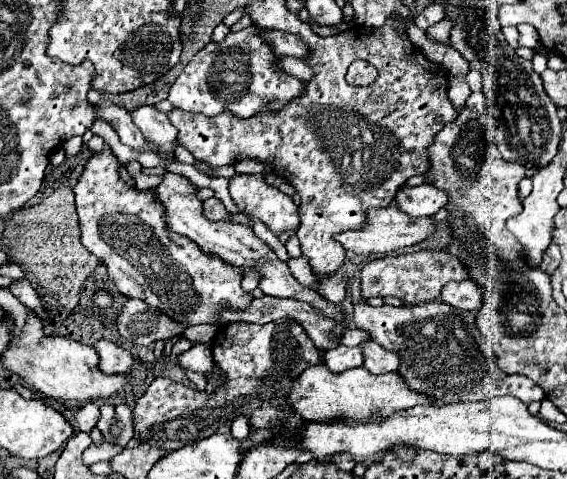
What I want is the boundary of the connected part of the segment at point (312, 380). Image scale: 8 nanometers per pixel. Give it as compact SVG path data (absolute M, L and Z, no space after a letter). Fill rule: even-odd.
M316 364L306 368L294 382L286 396L288 406L298 412L304 420L334 420L334 418L350 418L350 420L362 420L372 412L380 412L384 418L390 416L396 410L406 410L416 404L432 404L432 400L424 394L418 394L408 388L408 384L402 380L398 372L380 374L374 376L366 372L366 368L350 368L346 372L330 372L324 364Z

